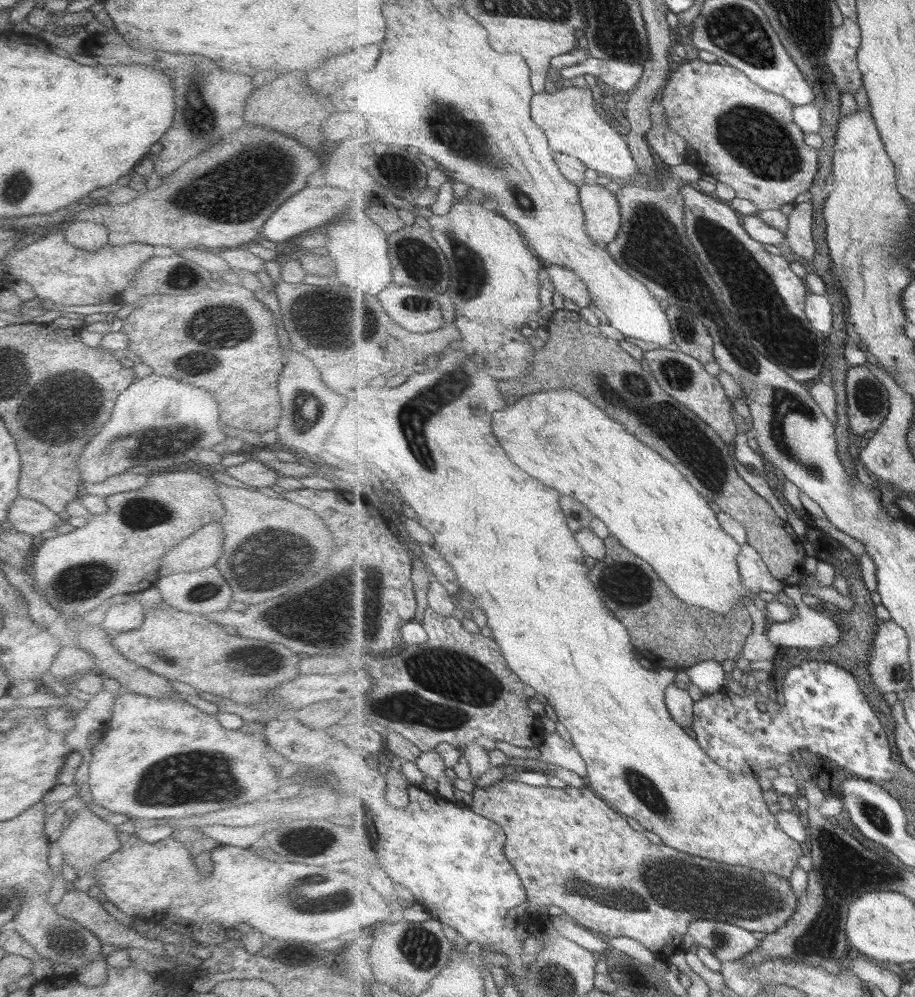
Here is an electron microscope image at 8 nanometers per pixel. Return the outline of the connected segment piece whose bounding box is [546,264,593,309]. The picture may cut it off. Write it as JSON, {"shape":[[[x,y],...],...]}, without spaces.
{"shape":[[[555,264],[546,266],[546,270],[554,290],[563,296],[570,307],[578,309],[592,304],[593,298],[585,280],[577,276],[571,268]]]}

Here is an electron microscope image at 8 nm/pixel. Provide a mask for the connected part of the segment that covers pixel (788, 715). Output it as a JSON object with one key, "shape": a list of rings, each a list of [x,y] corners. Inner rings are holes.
{"shape":[[[805,662],[801,668],[793,668],[789,676],[785,676],[783,684],[785,704],[775,702],[772,695],[739,696],[727,688],[719,690],[717,694],[704,694],[701,700],[694,704],[694,720],[692,729],[699,744],[708,752],[715,763],[729,769],[731,773],[743,773],[749,770],[759,776],[761,770],[773,768],[777,770],[779,764],[787,765],[791,759],[797,762],[799,750],[807,748],[817,756],[828,758],[849,770],[859,778],[869,780],[891,780],[897,776],[897,764],[893,760],[893,752],[879,722],[877,714],[873,712],[867,696],[861,691],[857,678],[845,668],[839,668],[829,662]],[[757,702],[764,702],[760,707]]]}

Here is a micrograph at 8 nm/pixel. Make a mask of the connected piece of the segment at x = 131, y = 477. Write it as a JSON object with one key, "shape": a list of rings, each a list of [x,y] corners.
{"shape":[[[123,472],[97,484],[82,482],[81,488],[86,491],[87,495],[105,498],[113,494],[118,494],[118,492],[127,492],[133,489],[143,488],[143,486],[147,484],[148,478],[149,476],[145,476],[145,474]]]}

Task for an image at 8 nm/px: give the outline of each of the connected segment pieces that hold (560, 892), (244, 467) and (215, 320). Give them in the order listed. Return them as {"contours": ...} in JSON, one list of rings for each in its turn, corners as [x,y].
{"contours":[[[[500,780],[497,783],[484,787],[476,787],[473,794],[466,798],[471,810],[479,813],[488,820],[493,820],[499,824],[507,836],[504,853],[511,866],[515,866],[517,872],[521,872],[521,882],[527,890],[528,907],[521,920],[532,922],[532,918],[538,918],[544,915],[544,908],[539,904],[545,904],[545,907],[555,905],[564,911],[564,917],[573,920],[578,925],[591,932],[601,935],[603,938],[616,938],[617,936],[627,936],[630,939],[638,941],[643,947],[646,947],[653,954],[669,957],[672,954],[684,952],[683,936],[688,934],[689,926],[697,920],[709,920],[716,922],[727,922],[740,928],[748,929],[750,932],[761,932],[766,935],[773,935],[785,927],[785,924],[798,912],[799,897],[795,896],[789,878],[781,878],[771,872],[761,872],[747,866],[731,865],[715,860],[709,860],[703,857],[693,856],[687,852],[681,852],[673,847],[661,843],[661,845],[651,843],[651,840],[642,832],[633,830],[625,820],[625,816],[619,813],[597,795],[589,786],[573,788],[566,785],[562,788],[553,788],[549,785],[530,786],[518,780],[507,781]]],[[[251,457],[238,466],[220,469],[224,474],[243,482],[243,484],[247,484],[247,488],[251,486],[254,490],[259,487],[273,486],[279,478],[279,474],[268,464],[264,464],[262,460],[252,460]]],[[[219,281],[219,283],[220,286],[216,290],[205,287],[205,289],[201,289],[201,291],[193,294],[145,295],[145,297],[141,297],[141,299],[132,304],[133,310],[122,320],[123,324],[120,330],[128,336],[127,350],[134,352],[143,363],[146,363],[147,366],[151,368],[153,374],[157,374],[157,376],[169,376],[169,378],[175,378],[175,380],[179,380],[179,382],[193,384],[193,386],[201,386],[201,388],[209,390],[211,396],[213,396],[213,400],[215,400],[217,406],[219,406],[219,418],[221,418],[219,422],[220,424],[227,424],[227,426],[223,426],[223,428],[229,428],[229,430],[226,430],[227,432],[233,432],[235,434],[240,434],[245,431],[250,433],[268,432],[269,430],[273,430],[273,426],[277,424],[280,416],[279,412],[281,412],[279,395],[277,394],[275,384],[277,384],[277,376],[279,376],[279,372],[281,372],[281,368],[283,368],[283,360],[285,360],[285,358],[283,358],[283,350],[279,348],[279,340],[277,339],[277,332],[275,331],[277,324],[273,322],[274,314],[269,311],[261,301],[257,301],[253,291],[243,288],[237,283],[231,284],[221,281]]]]}

